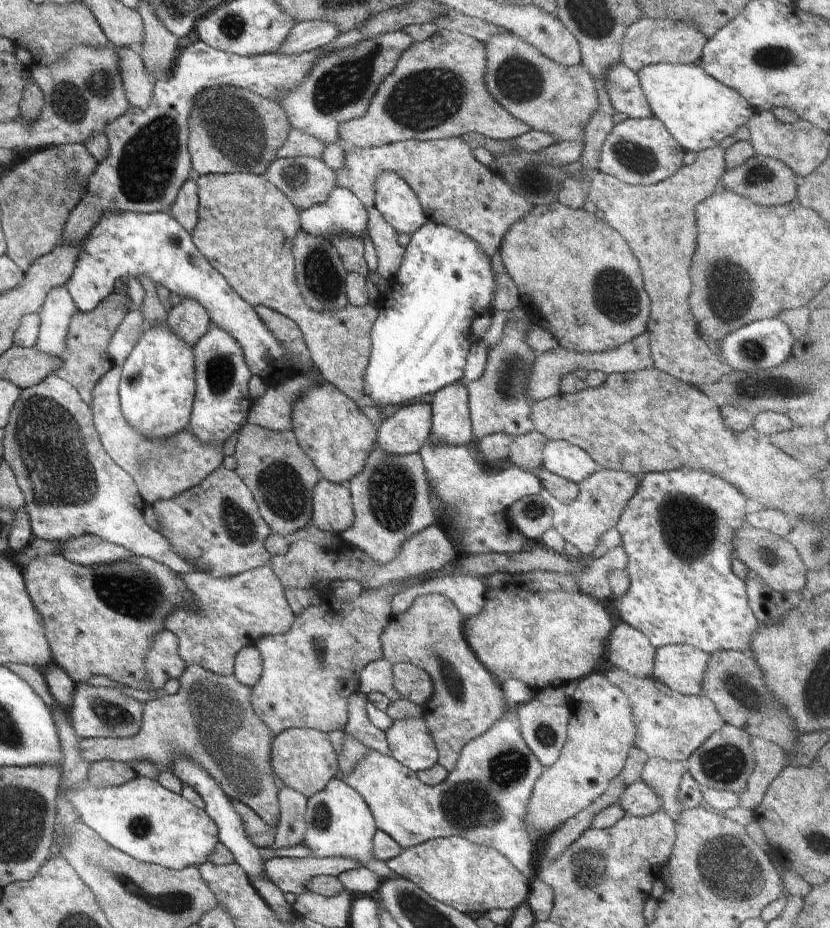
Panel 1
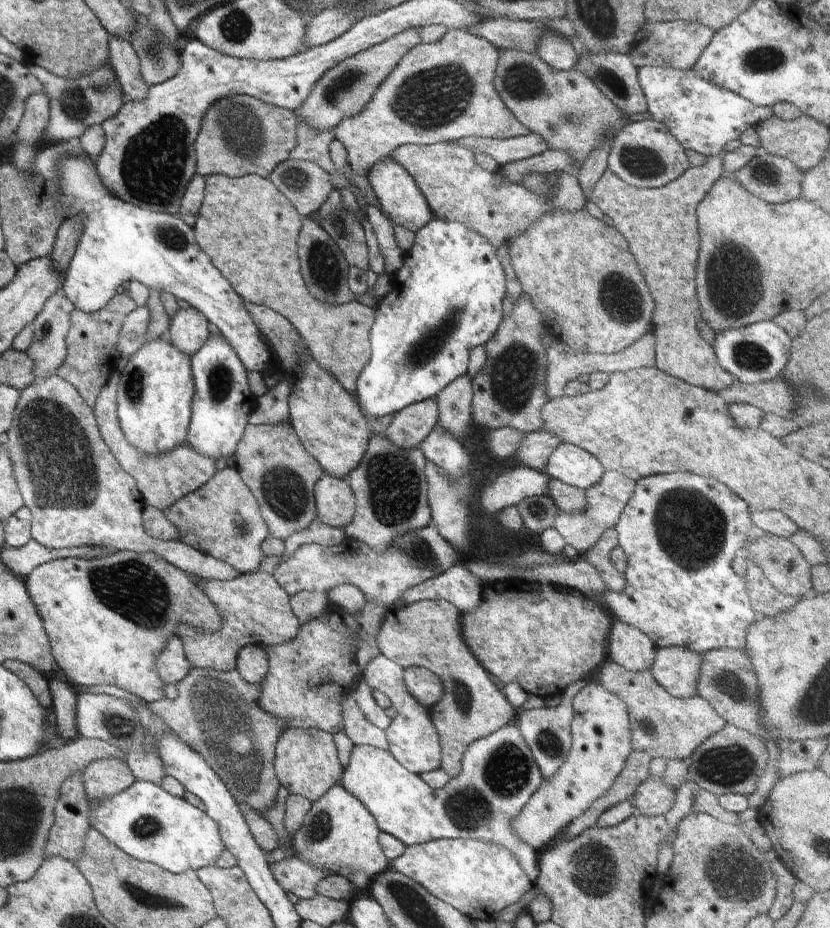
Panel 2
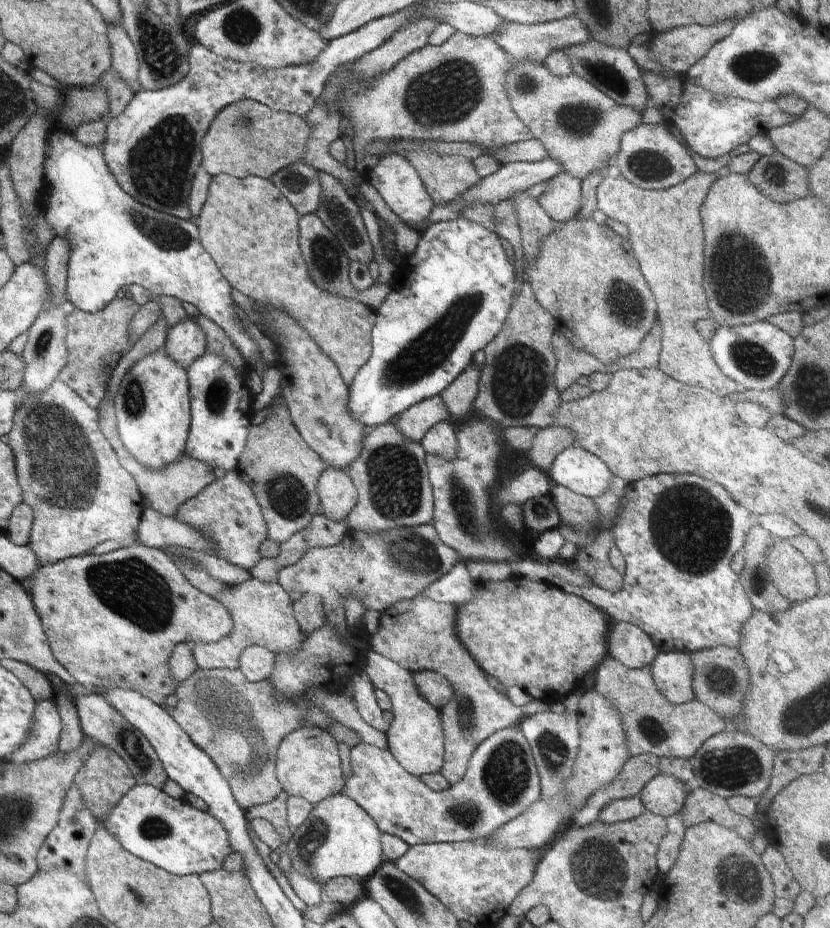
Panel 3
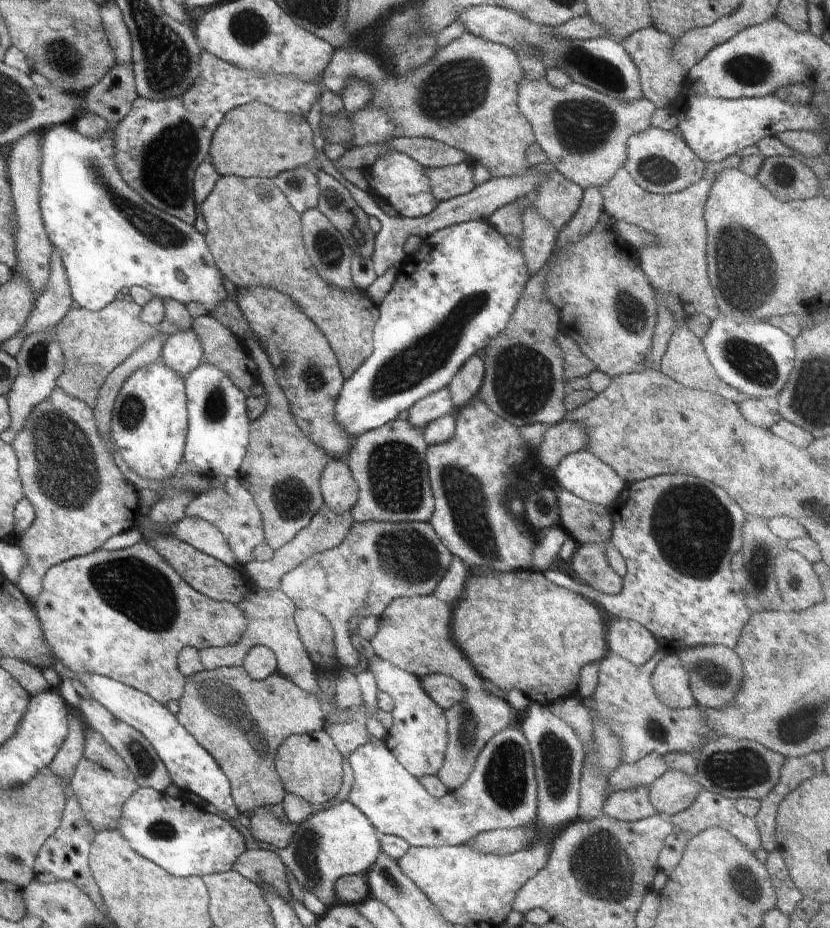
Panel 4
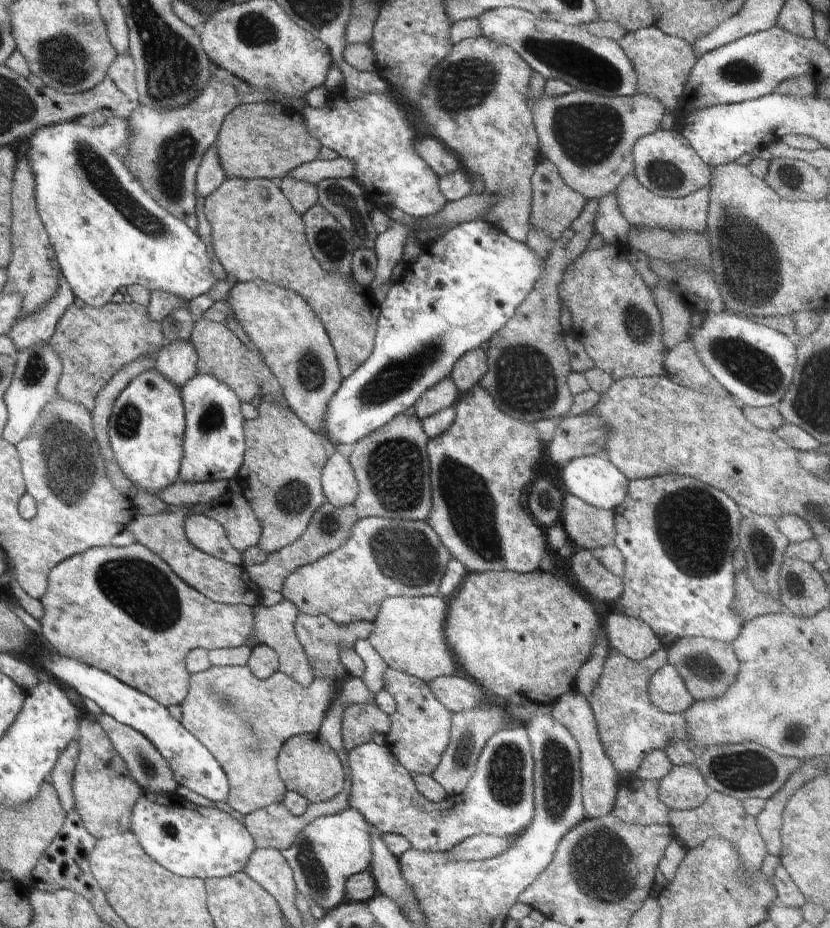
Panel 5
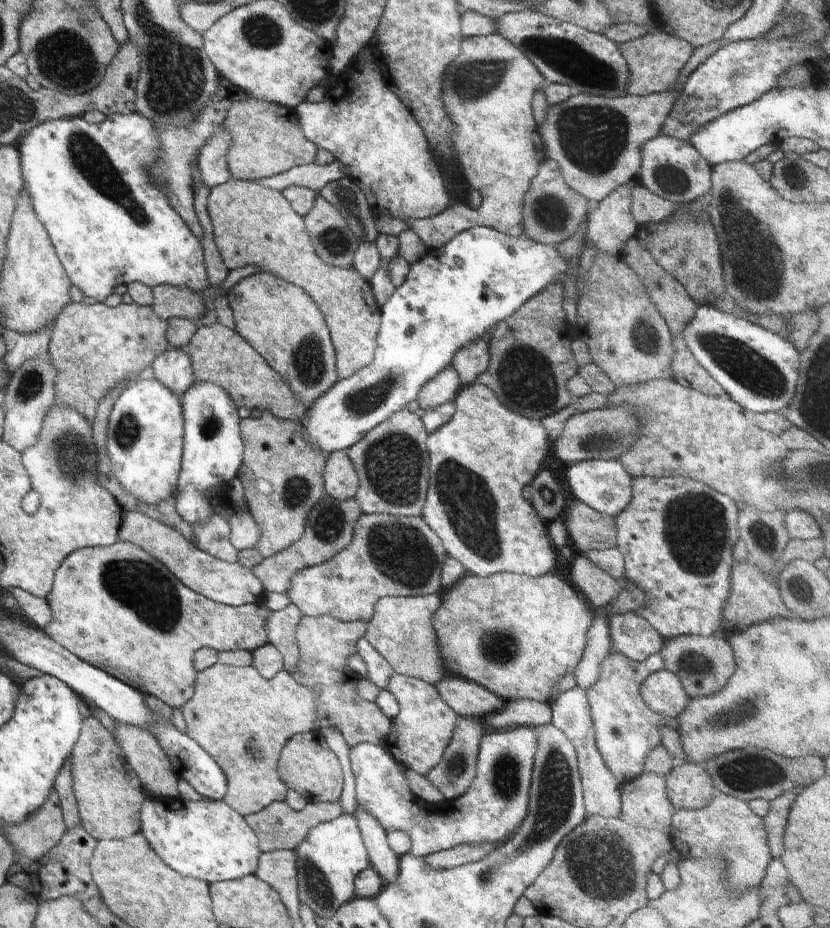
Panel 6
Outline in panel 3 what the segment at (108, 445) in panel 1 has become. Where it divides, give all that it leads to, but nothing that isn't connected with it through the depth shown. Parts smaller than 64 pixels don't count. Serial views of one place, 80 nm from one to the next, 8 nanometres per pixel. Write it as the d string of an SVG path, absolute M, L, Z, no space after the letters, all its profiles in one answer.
M105 398L101 402L101 406L97 410L99 414L99 427L104 438L110 443L114 449L120 464L130 473L130 476L136 481L137 487L142 496L146 496L150 500L151 509L163 517L175 517L178 507L188 499L199 495L208 485L211 485L216 479L216 472L207 464L197 461L183 454L178 461L169 464L164 468L155 470L146 468L141 465L133 456L130 456L126 447L122 444L117 431L117 418L115 415L114 402L106 401Z

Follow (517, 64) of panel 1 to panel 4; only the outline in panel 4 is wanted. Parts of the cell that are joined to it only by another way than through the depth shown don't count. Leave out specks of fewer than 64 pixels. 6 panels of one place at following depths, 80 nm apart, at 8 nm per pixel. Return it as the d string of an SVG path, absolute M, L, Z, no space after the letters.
M525 75L516 90L520 114L532 126L535 143L548 156L551 164L582 191L590 186L608 184L612 176L626 164L628 136L650 127L650 118L657 107L645 97L634 102L620 102L579 84L550 86L546 78L528 80Z

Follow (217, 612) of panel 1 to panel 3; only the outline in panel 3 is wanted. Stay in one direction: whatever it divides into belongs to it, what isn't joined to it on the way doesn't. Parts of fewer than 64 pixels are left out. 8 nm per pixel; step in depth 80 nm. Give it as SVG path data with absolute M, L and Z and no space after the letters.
M251 578L242 584L227 586L217 598L232 615L233 631L216 643L195 641L191 651L200 669L238 669L242 651L252 645L260 645L275 655L294 655L301 650L306 639L293 613L293 601L276 583L263 583Z

